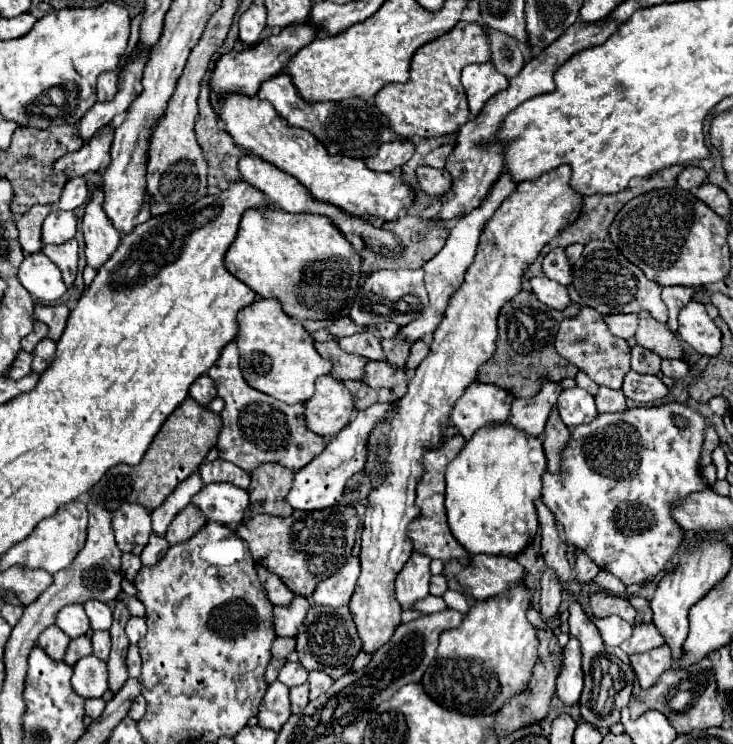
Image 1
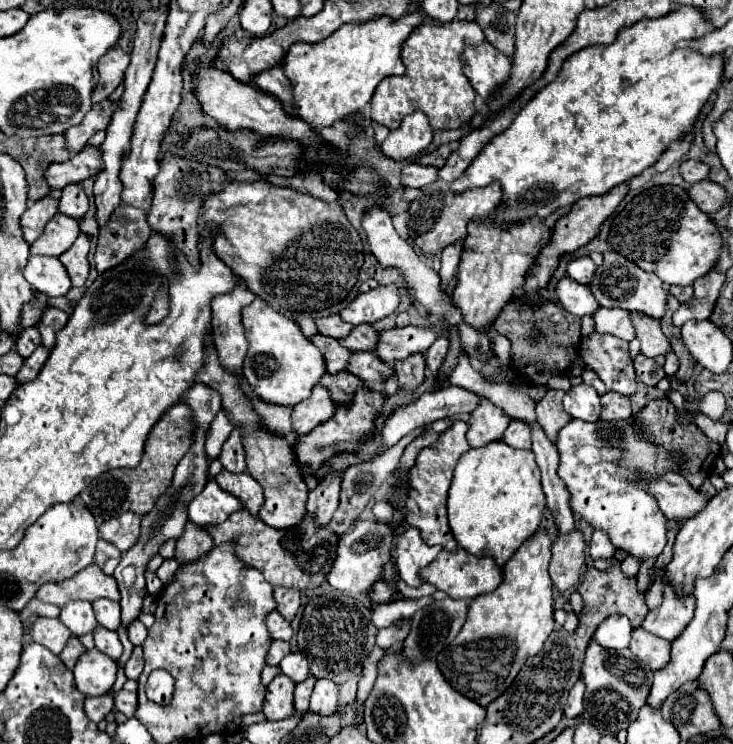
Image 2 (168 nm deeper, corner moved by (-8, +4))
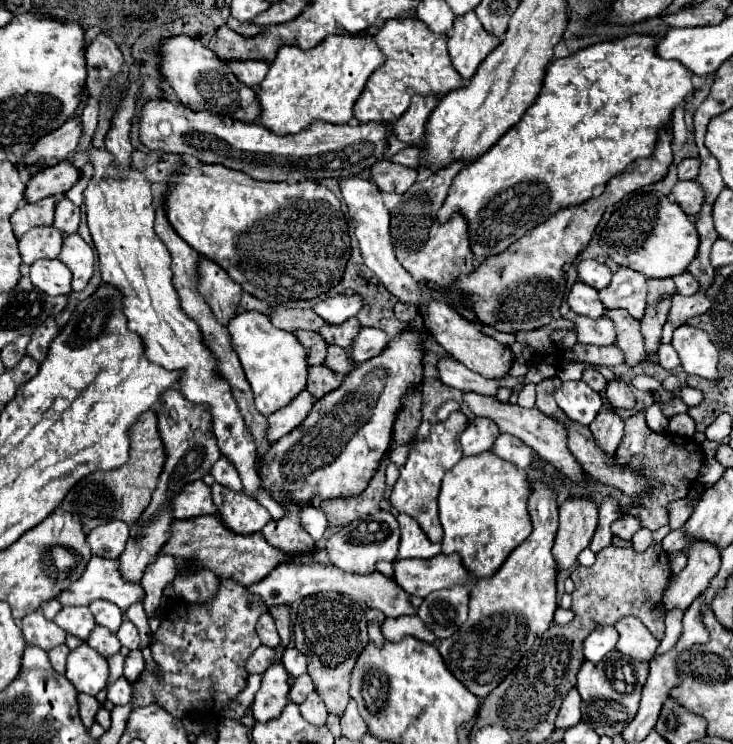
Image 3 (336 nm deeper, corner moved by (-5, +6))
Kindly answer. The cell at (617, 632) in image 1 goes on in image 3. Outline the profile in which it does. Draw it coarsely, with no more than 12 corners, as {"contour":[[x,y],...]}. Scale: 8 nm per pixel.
{"contour":[[597,626],[585,638],[585,658],[599,662],[615,648],[615,626]]}

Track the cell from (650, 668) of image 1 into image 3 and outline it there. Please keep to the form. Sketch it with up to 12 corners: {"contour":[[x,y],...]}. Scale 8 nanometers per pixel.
{"contour":[[623,618],[615,648],[649,662],[659,640],[637,618]]}

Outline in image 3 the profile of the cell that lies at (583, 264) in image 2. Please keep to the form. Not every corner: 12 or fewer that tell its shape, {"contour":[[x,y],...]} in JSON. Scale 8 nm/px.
{"contour":[[581,260],[577,274],[595,290],[605,288],[611,270],[597,260]]}

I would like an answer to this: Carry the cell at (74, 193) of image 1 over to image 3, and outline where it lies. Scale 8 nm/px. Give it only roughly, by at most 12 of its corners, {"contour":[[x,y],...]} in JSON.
{"contour":[[67,196],[55,208],[53,226],[77,232],[81,208]]}

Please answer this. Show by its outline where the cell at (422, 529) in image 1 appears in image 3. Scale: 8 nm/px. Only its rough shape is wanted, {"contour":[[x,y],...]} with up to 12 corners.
{"contour":[[463,412],[413,444],[389,496],[431,542],[443,540],[437,496],[463,458]]}

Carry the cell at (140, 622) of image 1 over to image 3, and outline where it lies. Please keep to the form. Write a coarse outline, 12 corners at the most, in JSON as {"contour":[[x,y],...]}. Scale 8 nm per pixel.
{"contour":[[129,620],[117,630],[117,638],[129,650],[139,648],[139,632]]}

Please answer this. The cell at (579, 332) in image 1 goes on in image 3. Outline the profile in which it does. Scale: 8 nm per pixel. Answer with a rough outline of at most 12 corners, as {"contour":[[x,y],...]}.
{"contour":[[609,380],[605,394],[615,408],[635,408],[633,388]]}

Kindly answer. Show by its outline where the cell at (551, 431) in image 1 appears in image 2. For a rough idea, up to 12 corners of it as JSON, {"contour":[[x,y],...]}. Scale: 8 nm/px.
{"contour":[[548,390],[536,404],[538,422],[556,440],[570,420],[562,408],[564,390]]}

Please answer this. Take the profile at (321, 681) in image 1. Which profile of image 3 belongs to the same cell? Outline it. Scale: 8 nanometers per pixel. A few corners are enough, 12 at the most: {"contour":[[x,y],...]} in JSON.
{"contour":[[313,690],[299,706],[301,716],[311,724],[325,724],[327,708]]}

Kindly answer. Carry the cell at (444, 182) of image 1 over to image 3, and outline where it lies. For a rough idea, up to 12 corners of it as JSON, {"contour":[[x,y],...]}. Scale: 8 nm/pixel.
{"contour":[[381,160],[371,168],[379,190],[403,194],[419,172]]}

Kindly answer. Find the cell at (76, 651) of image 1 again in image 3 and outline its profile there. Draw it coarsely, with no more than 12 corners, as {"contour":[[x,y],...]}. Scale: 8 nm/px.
{"contour":[[55,646],[49,652],[53,670],[65,674],[69,648]]}

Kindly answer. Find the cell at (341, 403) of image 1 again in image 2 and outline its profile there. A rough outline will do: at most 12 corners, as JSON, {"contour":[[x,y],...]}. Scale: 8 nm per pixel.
{"contour":[[324,386],[292,408],[298,436],[332,418],[336,404]]}

